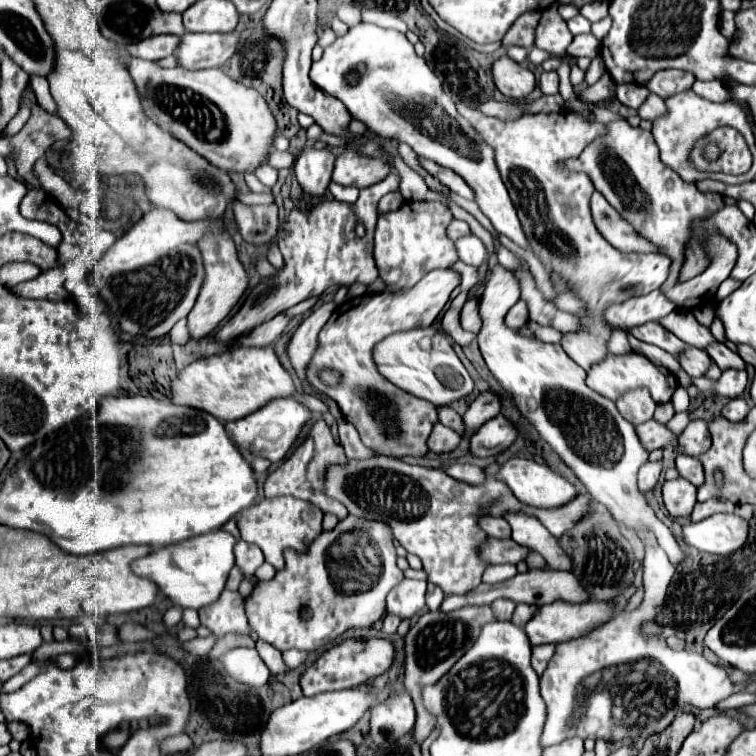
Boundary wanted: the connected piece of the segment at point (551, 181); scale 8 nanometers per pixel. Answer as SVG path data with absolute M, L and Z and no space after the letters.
M458 103L458 111L476 127L482 139L494 147L496 165L534 255L550 273L556 271L556 275L566 283L572 283L572 293L586 303L588 313L580 317L580 323L584 323L588 331L564 335L560 345L588 371L608 355L606 343L612 327L604 319L604 307L608 303L622 303L630 297L648 295L666 281L670 269L670 259L660 253L622 253L614 249L600 235L590 215L590 195L594 191L592 181L586 175L560 169L560 161L578 157L592 139L606 135L606 125L590 121L570 109L524 115L516 121L486 117L478 109L468 109L464 103Z

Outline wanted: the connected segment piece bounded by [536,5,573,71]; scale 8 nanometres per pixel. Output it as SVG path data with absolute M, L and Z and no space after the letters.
M556 5L548 7L544 13L542 13L542 19L538 23L538 29L536 29L536 47L552 53L554 57L546 63L542 63L542 67L546 71L554 71L558 69L560 61L558 61L558 53L564 53L566 47L572 43L573 35L568 31L568 25L564 19L560 19L558 11L556 11Z

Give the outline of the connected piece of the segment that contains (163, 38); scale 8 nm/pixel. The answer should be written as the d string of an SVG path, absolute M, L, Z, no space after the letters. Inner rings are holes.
M156 35L156 37L148 37L144 41L138 41L134 45L130 43L124 49L126 49L126 55L148 59L148 61L158 61L158 59L172 55L176 51L178 43L180 43L180 39L176 35Z

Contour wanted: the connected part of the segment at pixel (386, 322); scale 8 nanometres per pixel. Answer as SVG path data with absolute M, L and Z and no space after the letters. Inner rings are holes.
M436 269L424 275L416 287L400 293L364 293L338 307L328 323L320 329L320 347L306 367L308 381L324 395L334 399L348 423L356 427L366 447L388 457L422 457L428 453L426 439L438 421L438 411L432 403L412 397L406 391L386 381L372 361L372 347L384 337L416 327L430 327L450 299L450 293L460 285L460 273L454 269ZM320 369L338 369L342 383L328 387L318 379Z

